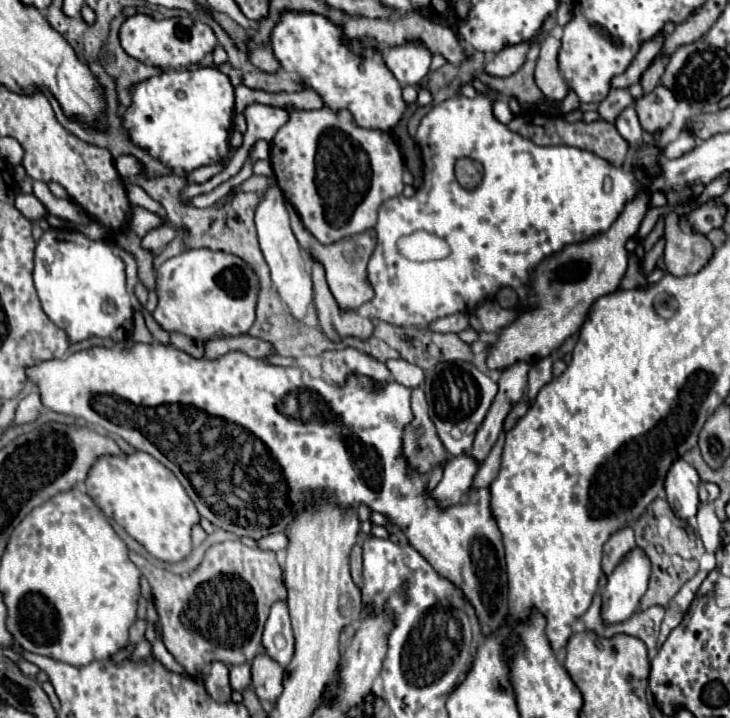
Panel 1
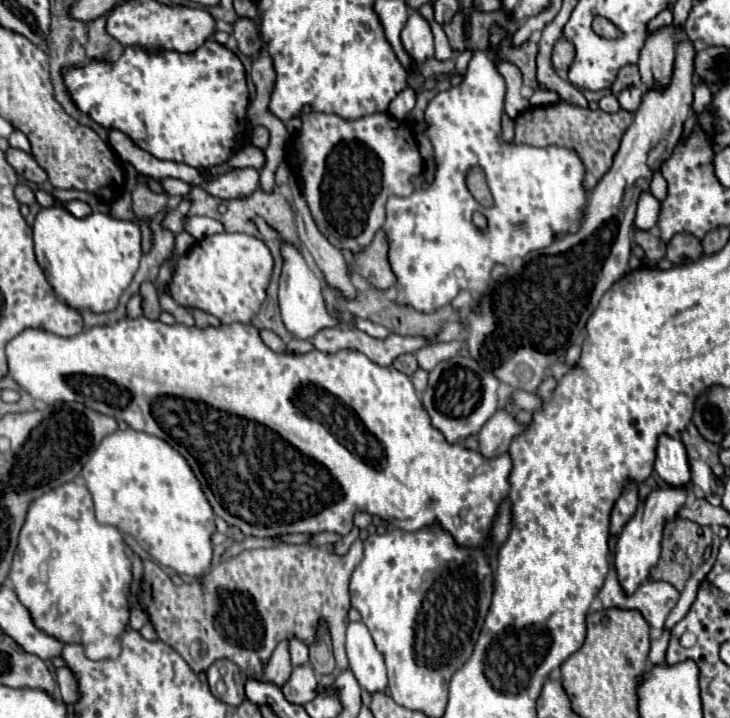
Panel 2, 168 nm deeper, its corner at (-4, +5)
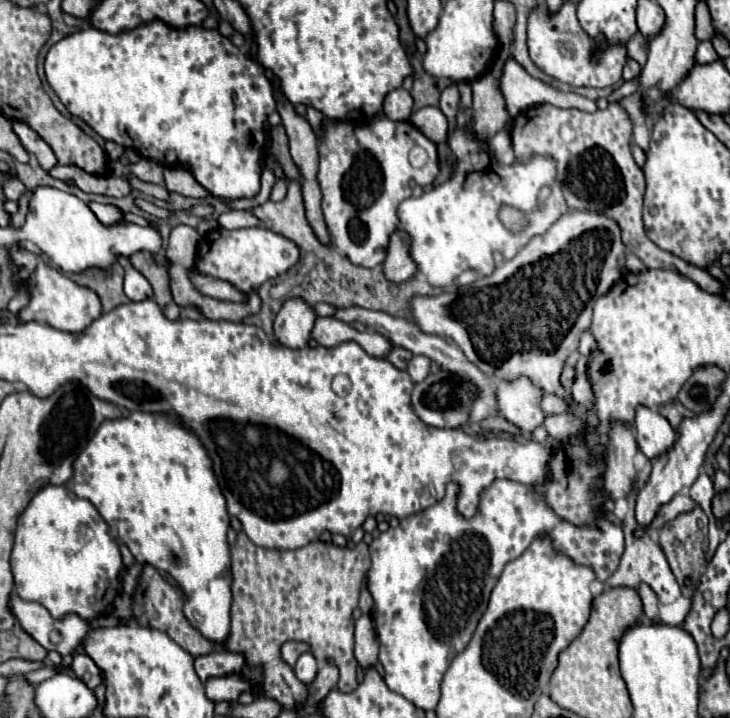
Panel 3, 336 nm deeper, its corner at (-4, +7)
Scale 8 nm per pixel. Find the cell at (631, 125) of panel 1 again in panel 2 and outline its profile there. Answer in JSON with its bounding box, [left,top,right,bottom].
[618,88,642,114]

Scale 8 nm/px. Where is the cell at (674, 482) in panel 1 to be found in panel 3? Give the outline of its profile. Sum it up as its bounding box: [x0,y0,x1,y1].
[634,406,676,458]

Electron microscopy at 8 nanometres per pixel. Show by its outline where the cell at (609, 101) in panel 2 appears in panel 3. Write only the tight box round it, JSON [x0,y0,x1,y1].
[608,76,640,102]

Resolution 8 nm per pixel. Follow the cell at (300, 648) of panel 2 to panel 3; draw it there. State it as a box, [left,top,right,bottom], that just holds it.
[294,652,318,684]

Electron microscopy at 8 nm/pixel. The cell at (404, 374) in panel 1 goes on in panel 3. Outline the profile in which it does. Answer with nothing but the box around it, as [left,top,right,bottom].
[386,346,412,370]

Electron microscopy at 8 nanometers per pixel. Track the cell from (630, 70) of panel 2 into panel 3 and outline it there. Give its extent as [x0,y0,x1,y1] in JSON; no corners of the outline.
[626,32,648,66]

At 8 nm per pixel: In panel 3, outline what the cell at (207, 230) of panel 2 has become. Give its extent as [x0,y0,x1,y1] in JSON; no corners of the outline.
[218,210,262,230]

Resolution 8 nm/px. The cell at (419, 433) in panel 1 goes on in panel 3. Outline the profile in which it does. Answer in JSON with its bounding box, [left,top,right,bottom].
[406,356,430,382]

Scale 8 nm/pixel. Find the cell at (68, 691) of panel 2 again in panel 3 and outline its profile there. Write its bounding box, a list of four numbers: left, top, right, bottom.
[72,654,102,688]

